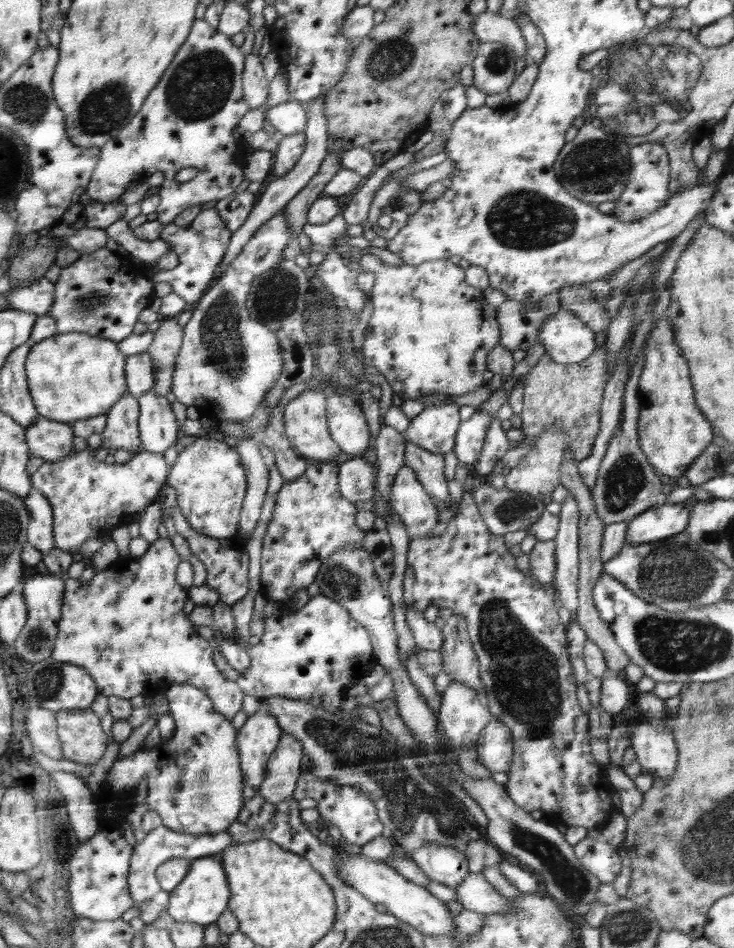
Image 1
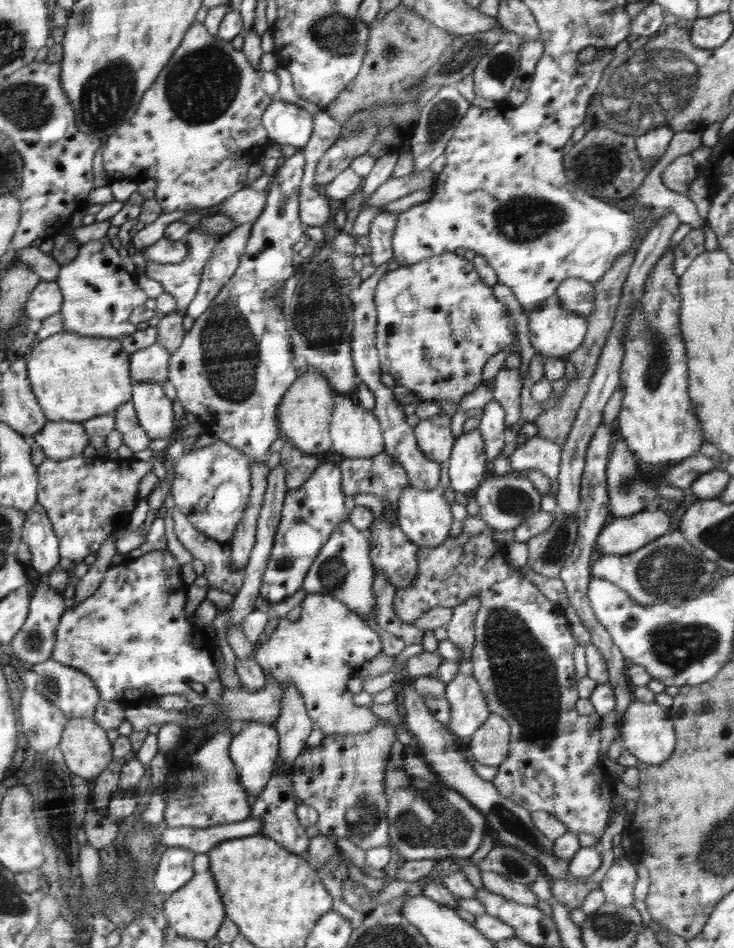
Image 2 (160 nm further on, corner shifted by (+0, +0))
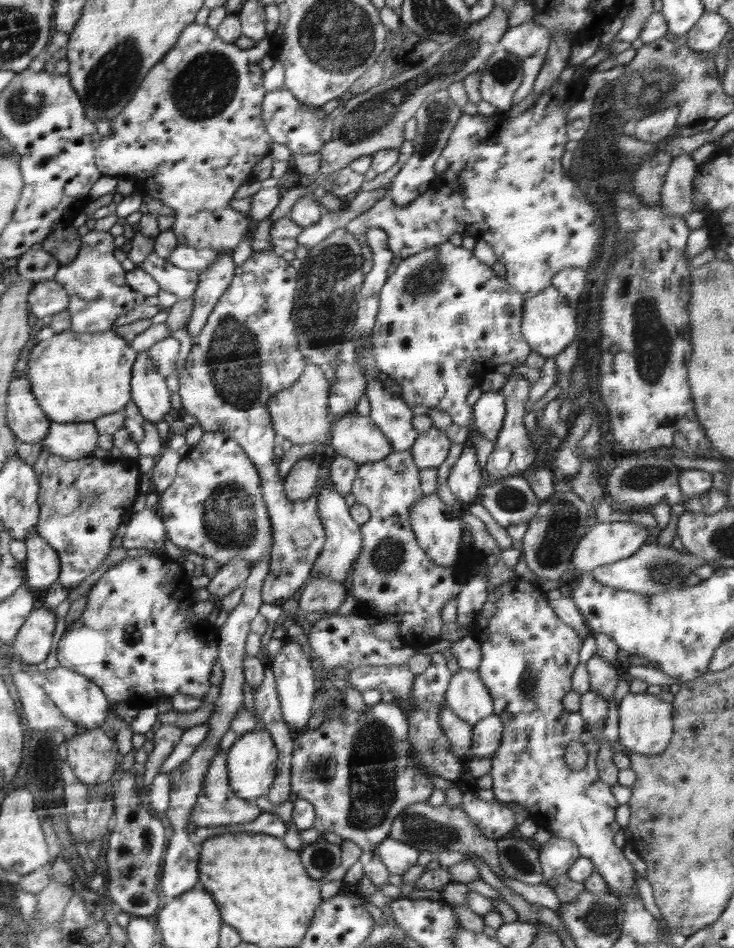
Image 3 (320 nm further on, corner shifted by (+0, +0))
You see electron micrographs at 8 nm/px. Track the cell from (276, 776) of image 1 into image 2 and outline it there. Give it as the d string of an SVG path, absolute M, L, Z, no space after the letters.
M284 688L282 712L273 725L279 731L279 759L294 766L306 748L306 739L315 726L296 688Z

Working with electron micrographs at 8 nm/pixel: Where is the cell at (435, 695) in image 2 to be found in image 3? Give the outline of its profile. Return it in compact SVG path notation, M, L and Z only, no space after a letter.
M445 702L441 706L439 719L444 734L450 739L450 750L459 757L470 754L471 744L473 743L473 726L464 722L455 712L452 712Z

